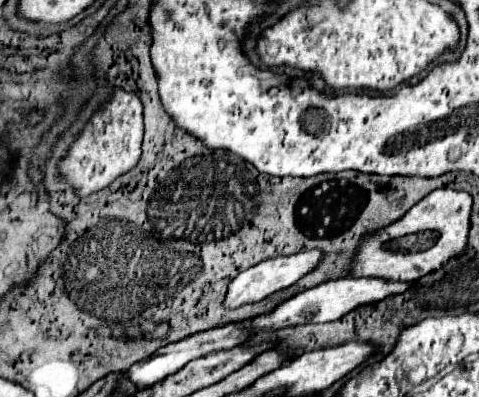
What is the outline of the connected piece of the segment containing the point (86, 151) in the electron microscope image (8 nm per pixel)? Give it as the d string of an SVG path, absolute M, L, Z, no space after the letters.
M122 88L114 90L114 100L110 100L104 106L104 112L98 112L88 122L84 136L78 138L78 142L70 150L70 156L60 164L64 180L68 180L76 188L76 194L80 198L102 190L116 176L120 176L120 174L124 174L124 172L128 172L130 168L136 166L136 162L140 160L140 154L142 154L142 148L140 148L142 146L142 134L144 134L144 124L142 124L142 102L140 102L140 98L134 92L124 92Z

